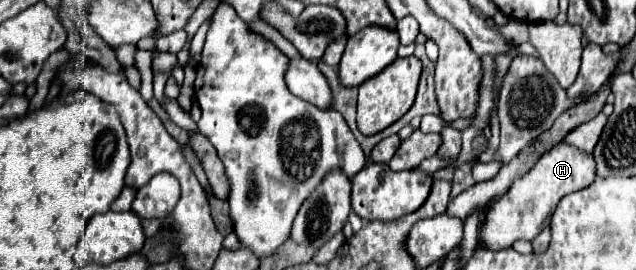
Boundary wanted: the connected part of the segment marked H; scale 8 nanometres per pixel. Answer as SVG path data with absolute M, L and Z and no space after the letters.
M558 143L546 155L542 155L542 159L524 177L518 177L508 189L508 193L492 205L484 225L478 231L478 237L486 241L486 247L492 251L506 249L518 239L532 241L550 223L550 217L558 201L568 193L584 189L594 179L596 179L594 157L576 149L574 145Z

